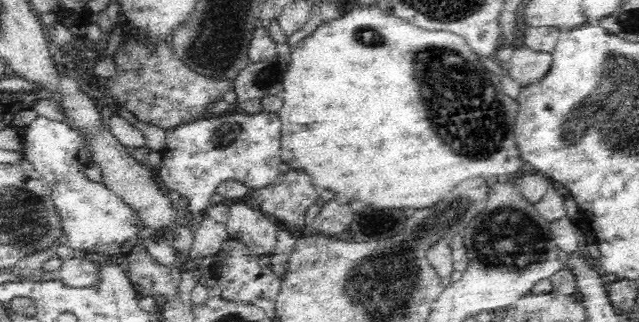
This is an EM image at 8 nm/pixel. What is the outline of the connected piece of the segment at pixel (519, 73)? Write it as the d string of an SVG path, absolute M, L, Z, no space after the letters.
M523 46L514 47L508 63L510 67L504 73L524 88L545 77L552 65L552 55L537 53Z

